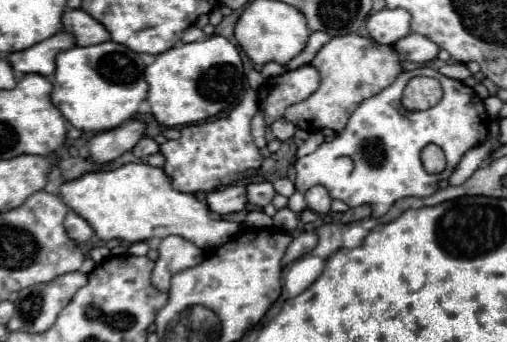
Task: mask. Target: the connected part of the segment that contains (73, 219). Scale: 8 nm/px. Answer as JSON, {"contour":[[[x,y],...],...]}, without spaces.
{"contour":[[[69,211],[67,217],[65,217],[65,229],[67,229],[67,235],[73,241],[77,241],[77,243],[85,243],[93,235],[91,225],[83,217],[79,217],[77,213],[73,213],[73,211]]]}

